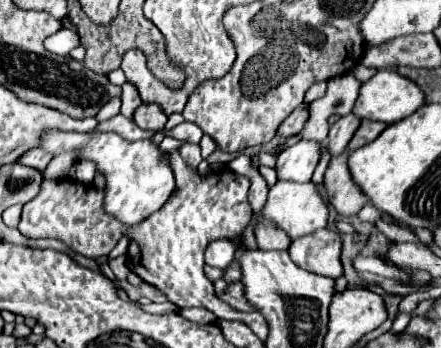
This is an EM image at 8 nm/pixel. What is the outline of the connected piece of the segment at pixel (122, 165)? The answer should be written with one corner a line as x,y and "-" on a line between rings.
46,132
42,138
42,148
58,156
60,152
72,150
72,148
84,148
80,158
92,160
98,166
98,172
106,174
106,200
104,208
112,216
118,216
124,224
138,224
146,216
154,214
164,206
164,202
170,198
174,190
174,174
170,168
162,162
164,152
158,150
150,140
144,142
128,142
120,138
116,132
104,132
104,134
66,134
66,132

